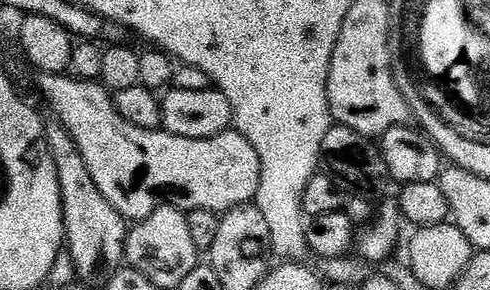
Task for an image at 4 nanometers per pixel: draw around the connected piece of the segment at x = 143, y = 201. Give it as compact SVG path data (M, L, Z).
M41 73L38 79L38 92L46 99L50 112L57 123L72 134L72 142L76 142L76 150L92 173L92 182L96 182L100 194L112 202L112 206L127 222L137 222L148 218L160 206L170 204L174 208L189 210L212 210L225 214L231 208L241 208L257 197L260 186L260 158L256 150L252 150L252 142L244 138L236 130L227 130L212 138L180 138L171 132L159 130L140 130L140 126L132 126L132 122L124 122L114 106L111 93L101 83L88 80L76 80L69 74L53 76Z

